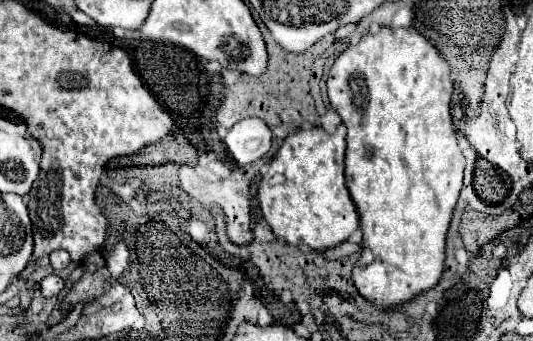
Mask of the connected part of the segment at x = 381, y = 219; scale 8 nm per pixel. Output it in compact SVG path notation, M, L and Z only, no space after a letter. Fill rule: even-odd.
M381 26L375 34L363 34L357 44L347 46L329 72L327 96L347 126L345 178L349 194L359 208L363 230L363 250L353 268L353 282L359 294L383 308L403 304L419 292L429 290L439 282L443 272L445 234L465 170L465 156L457 146L457 134L449 114L452 94L447 60L411 26Z

